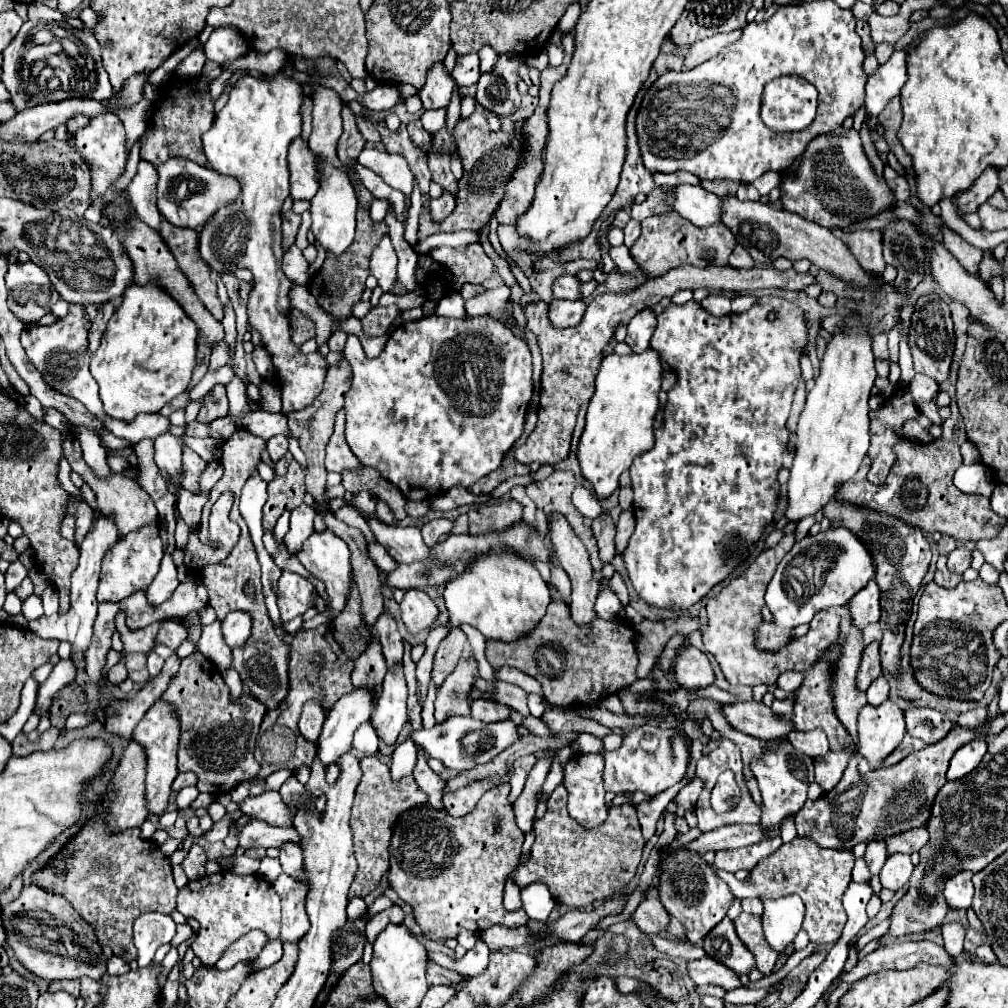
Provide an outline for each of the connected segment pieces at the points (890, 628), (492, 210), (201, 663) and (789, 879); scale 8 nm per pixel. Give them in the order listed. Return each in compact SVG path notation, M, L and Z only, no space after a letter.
M832 500L824 506L824 516L828 520L834 520L838 526L846 526L852 530L872 552L874 566L876 566L876 582L882 590L882 618L880 626L884 632L884 638L880 642L880 658L882 658L882 668L884 674L900 676L902 666L900 666L900 646L904 642L904 624L910 618L910 608L916 592L920 590L922 578L928 572L930 566L930 544L922 530L912 528L898 518L866 510L866 508L856 508L852 504L844 504L838 500Z
M474 112L470 118L460 120L456 124L454 136L456 136L456 146L458 154L462 156L462 168L464 174L458 182L458 196L456 196L456 208L454 212L442 220L434 222L430 218L430 206L426 206L420 212L420 224L418 224L418 234L420 238L438 234L438 232L454 232L454 230L482 230L490 224L490 218L496 214L498 204L502 202L502 196L506 192L506 184L514 176L514 170L526 156L526 138L522 134L524 122L514 122L512 130L490 130L486 118L480 112Z
M194 652L182 660L178 674L170 680L170 686L162 698L170 700L178 708L182 722L178 770L196 772L196 788L200 792L210 792L216 796L226 794L240 782L260 772L260 764L254 758L254 740L266 706L252 694L244 694L238 702L230 700L228 686L204 654Z
M794 838L788 844L782 844L774 854L766 856L766 860L758 862L750 870L750 880L736 880L734 874L718 870L718 876L730 886L732 894L742 898L770 898L778 900L786 894L798 894L806 906L806 918L802 930L808 932L810 942L818 946L834 944L842 928L846 924L846 910L842 906L842 894L852 882L854 856L846 850L828 850L820 848L810 838Z

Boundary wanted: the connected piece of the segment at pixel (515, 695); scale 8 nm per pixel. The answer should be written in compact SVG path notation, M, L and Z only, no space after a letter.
M478 676L472 684L472 690L488 692L496 702L512 706L522 718L530 716L530 710L526 706L526 692L516 684L508 684L508 682L502 682L502 680L496 680L494 684L490 684L490 682L486 682L484 678Z

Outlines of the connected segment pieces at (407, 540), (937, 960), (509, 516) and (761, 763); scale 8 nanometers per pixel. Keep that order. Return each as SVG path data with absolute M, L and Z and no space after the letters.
M378 518L368 520L376 540L388 550L388 554L400 562L400 564L410 564L410 562L426 562L432 558L432 548L428 548L422 542L422 534L418 526L386 526L378 522Z
M896 942L868 954L864 960L856 964L852 972L840 974L840 980L852 984L858 978L864 978L872 972L906 970L916 966L918 962L926 962L930 966L944 966L944 968L952 968L956 964L954 956L950 956L942 946L934 942Z
M516 500L482 504L478 508L468 510L470 518L470 534L486 534L490 530L508 530L514 522L522 520L524 506Z
M782 744L776 752L764 752L762 760L754 760L752 772L762 792L762 826L768 828L804 806L808 800L808 786L814 782L814 760L792 748L792 744Z

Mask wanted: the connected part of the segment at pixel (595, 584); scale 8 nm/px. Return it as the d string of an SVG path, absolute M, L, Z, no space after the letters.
M552 512L550 514L550 522L548 522L548 532L546 536L550 538L552 542L552 550L554 550L554 556L558 560L558 564L566 570L566 574L570 576L572 580L572 602L570 602L570 612L572 612L572 618L576 624L588 624L596 614L594 614L594 602L596 602L596 596L598 596L598 588L600 588L600 582L594 580L594 574L592 574L592 566L590 566L590 560L588 560L588 552L584 548L584 544L580 542L580 538L574 534L574 530L570 528L568 520L560 514L560 512Z

